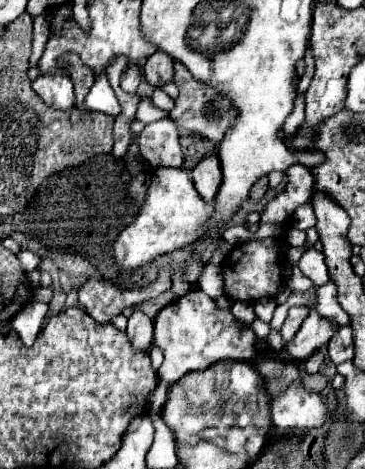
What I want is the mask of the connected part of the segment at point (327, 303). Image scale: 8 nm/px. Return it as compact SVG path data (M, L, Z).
M330 279L328 283L324 283L322 287L316 287L316 295L314 295L314 303L306 305L310 311L318 311L322 317L328 317L332 321L336 321L338 325L348 325L348 315L338 307L338 299L336 299L336 283Z

